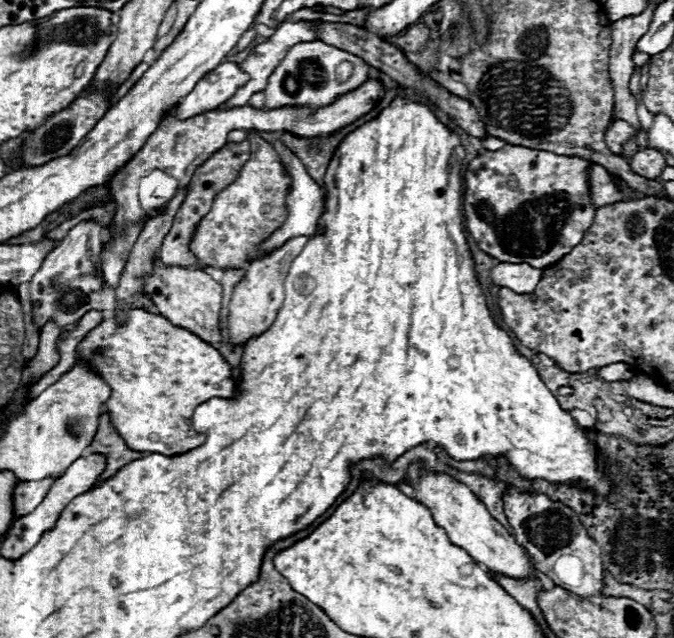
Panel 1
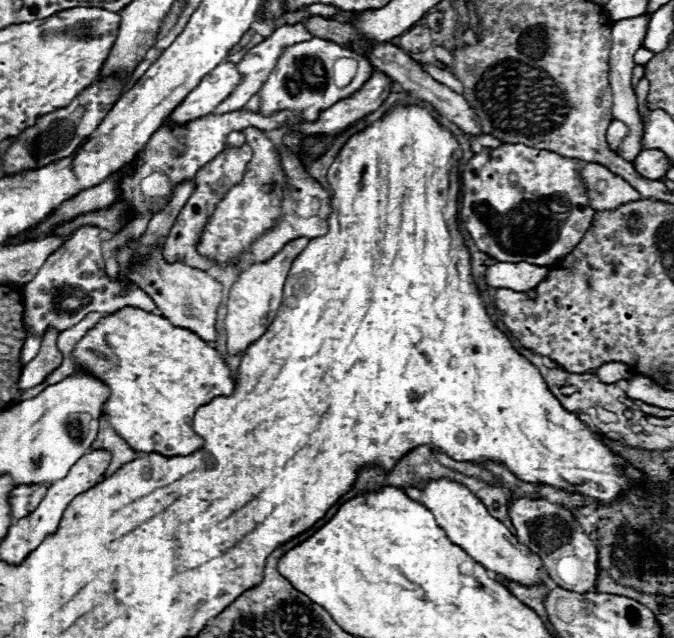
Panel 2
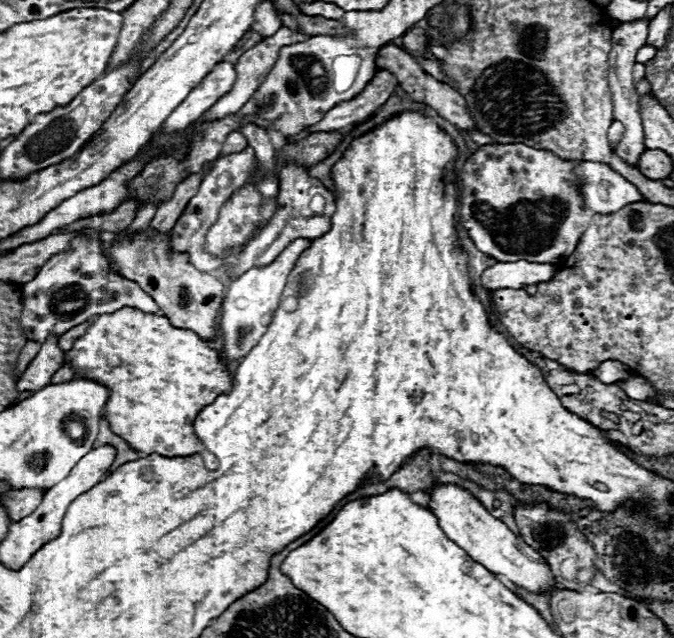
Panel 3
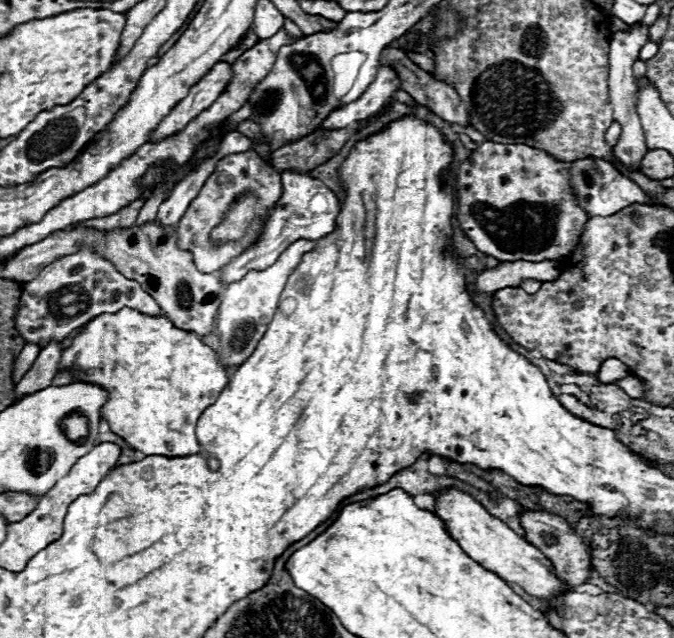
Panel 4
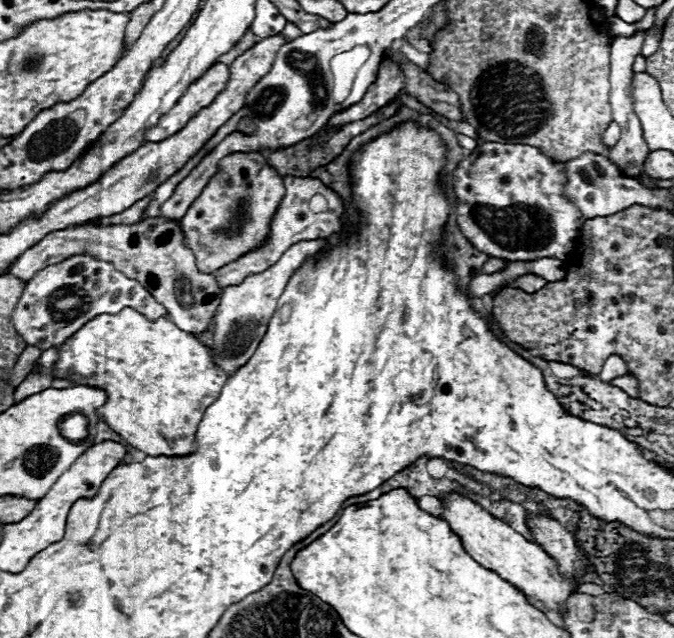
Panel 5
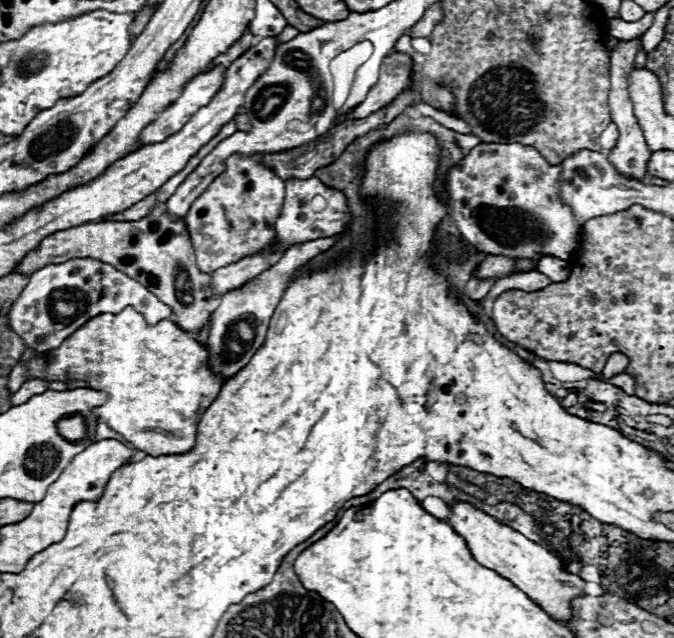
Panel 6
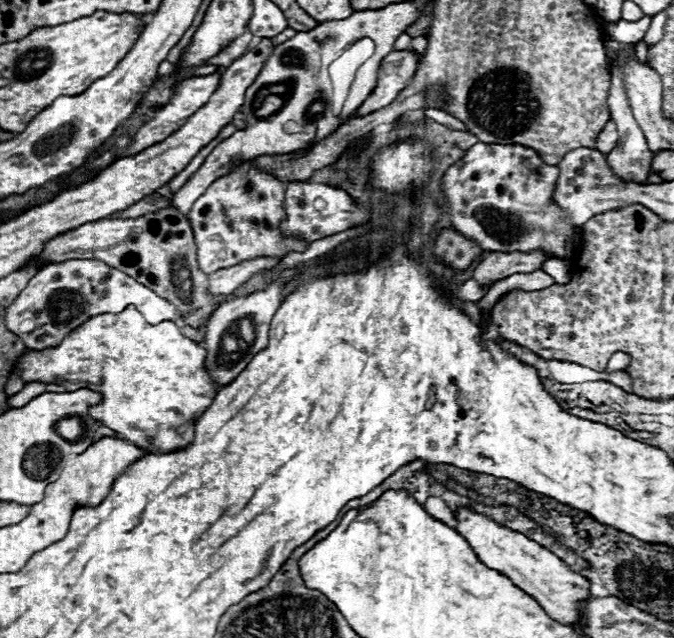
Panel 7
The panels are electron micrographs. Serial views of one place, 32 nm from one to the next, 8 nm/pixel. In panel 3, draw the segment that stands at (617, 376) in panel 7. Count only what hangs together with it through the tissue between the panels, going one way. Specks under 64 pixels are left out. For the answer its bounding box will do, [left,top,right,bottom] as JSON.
[618,376,652,400]

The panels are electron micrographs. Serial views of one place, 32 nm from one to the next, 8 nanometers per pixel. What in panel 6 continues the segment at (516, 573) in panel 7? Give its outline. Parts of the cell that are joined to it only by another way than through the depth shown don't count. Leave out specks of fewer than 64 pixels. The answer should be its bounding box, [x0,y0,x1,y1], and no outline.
[450,502,586,622]

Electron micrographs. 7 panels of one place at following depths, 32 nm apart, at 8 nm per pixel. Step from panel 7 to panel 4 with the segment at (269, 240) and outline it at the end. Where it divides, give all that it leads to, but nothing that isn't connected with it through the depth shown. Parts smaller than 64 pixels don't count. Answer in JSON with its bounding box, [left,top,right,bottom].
[178,150,282,272]

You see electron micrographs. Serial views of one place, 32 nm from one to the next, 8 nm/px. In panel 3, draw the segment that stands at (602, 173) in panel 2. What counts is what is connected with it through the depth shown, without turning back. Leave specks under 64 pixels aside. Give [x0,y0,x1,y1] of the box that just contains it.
[574,160,646,214]

